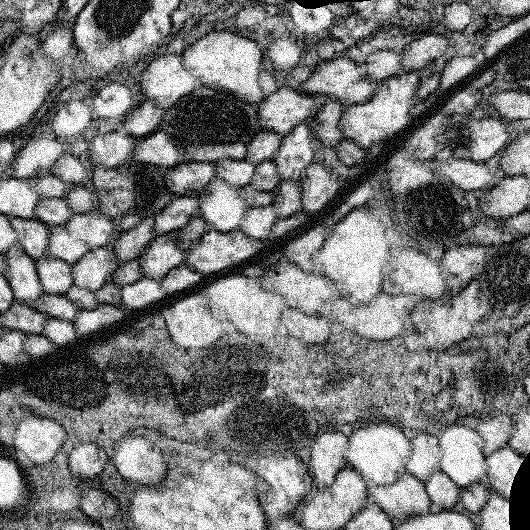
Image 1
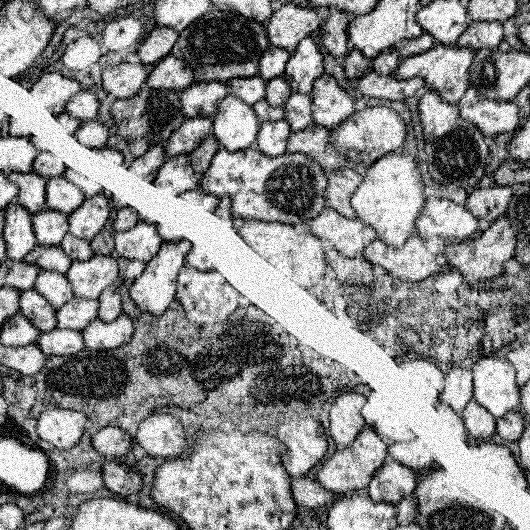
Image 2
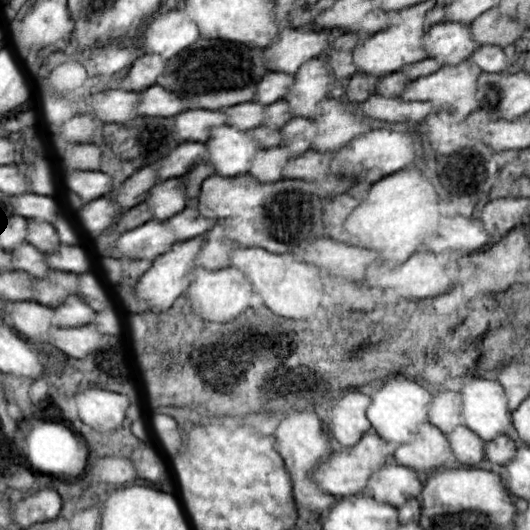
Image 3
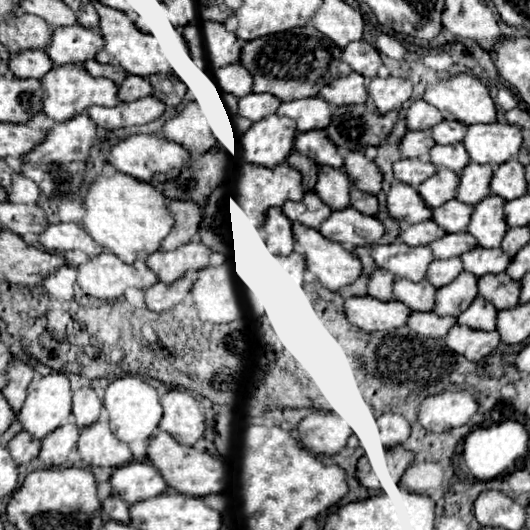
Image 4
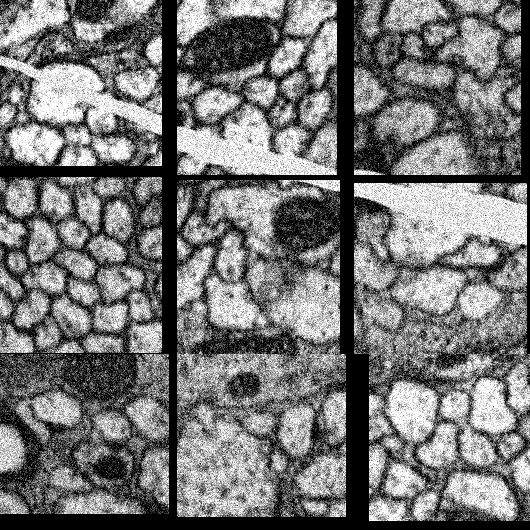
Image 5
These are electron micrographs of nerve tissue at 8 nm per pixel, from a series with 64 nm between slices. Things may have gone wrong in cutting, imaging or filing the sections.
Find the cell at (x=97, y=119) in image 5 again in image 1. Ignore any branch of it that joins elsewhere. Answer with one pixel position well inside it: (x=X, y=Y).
(x=68, y=171)

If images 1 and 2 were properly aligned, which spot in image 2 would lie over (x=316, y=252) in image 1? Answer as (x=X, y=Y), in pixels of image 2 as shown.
(x=348, y=198)

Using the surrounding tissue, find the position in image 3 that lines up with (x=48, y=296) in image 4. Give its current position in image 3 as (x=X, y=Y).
(x=488, y=296)

